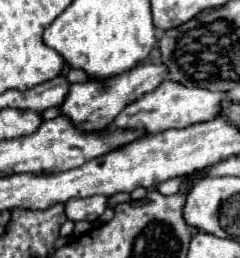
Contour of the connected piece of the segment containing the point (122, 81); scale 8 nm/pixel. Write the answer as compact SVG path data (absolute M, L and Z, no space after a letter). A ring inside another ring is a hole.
M140 63L118 77L110 77L104 83L102 81L74 83L74 85L70 85L70 93L68 93L66 101L62 103L62 113L68 115L80 131L102 131L116 119L116 115L126 105L130 105L130 103L138 101L142 95L154 91L166 77L168 77L168 67L164 67L162 63Z

